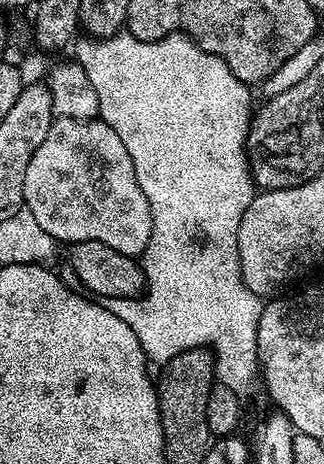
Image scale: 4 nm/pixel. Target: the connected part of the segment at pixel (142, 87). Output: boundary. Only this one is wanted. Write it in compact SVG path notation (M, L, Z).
M118 33L107 39L96 39L93 37L78 38L75 43L77 47L76 62L83 65L88 79L91 81L91 89L95 89L95 97L99 97L99 109L97 114L115 133L119 133L119 141L127 153L131 153L131 165L135 165L135 177L143 189L143 197L147 197L147 205L151 205L151 237L143 256L145 268L145 290L140 296L141 311L128 311L121 309L117 316L139 337L139 345L143 349L146 360L150 364L164 365L171 361L179 353L187 349L204 347L213 352L215 356L215 379L220 386L231 389L237 394L238 399L245 401L253 391L253 386L259 383L259 360L257 357L257 334L259 333L259 317L263 306L262 296L251 293L243 279L240 271L238 232L239 223L243 213L251 203L255 194L255 184L249 170L249 156L247 154L247 140L249 137L249 124L251 122L251 107L249 111L250 88L219 57L199 49L199 45L193 40L177 35L168 35L159 41L139 41L134 35Z

